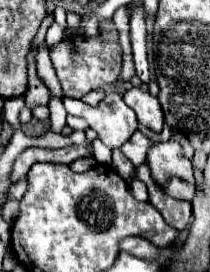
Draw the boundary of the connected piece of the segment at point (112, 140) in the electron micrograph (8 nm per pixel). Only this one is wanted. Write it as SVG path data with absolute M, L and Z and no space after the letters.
M108 94L96 106L90 106L76 98L62 98L62 102L66 112L84 118L108 148L120 148L138 126L134 110L128 108L118 94Z

